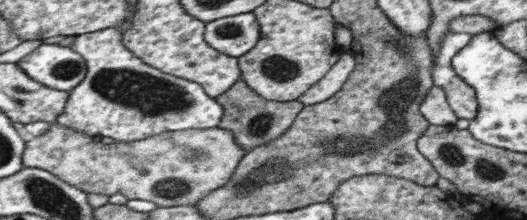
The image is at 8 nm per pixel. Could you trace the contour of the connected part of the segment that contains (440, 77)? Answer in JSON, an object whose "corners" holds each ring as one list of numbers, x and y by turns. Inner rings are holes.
{"corners":[[452,32,446,33,445,35,445,39,442,41,441,48,438,51,437,63,433,65,433,85,442,88,446,92,447,102,458,118,474,120,480,109,479,102,476,99,475,89,470,87,470,84,461,78,453,66,453,57,457,55,465,45,470,43,473,36,469,33,454,35]]}

